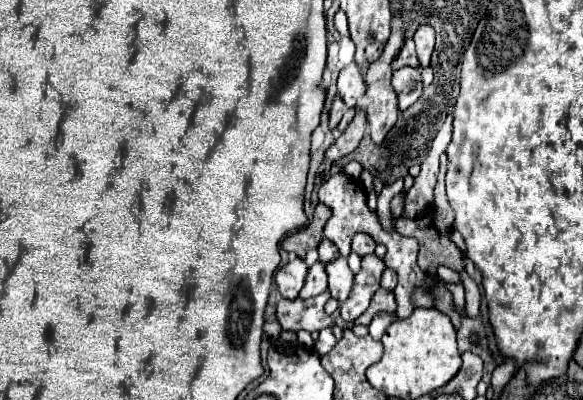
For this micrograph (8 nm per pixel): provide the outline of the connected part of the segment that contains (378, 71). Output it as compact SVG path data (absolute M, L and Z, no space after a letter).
M391 29L391 37L381 53L381 57L371 63L371 67L365 73L367 81L367 123L369 123L369 135L371 139L381 145L387 131L397 121L397 95L391 87L391 61L397 57L405 43L403 29Z

